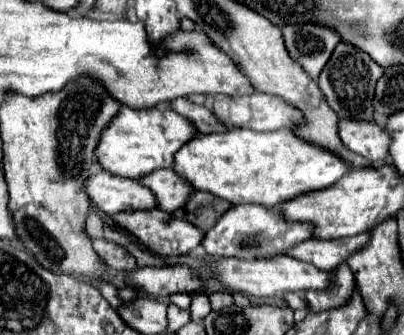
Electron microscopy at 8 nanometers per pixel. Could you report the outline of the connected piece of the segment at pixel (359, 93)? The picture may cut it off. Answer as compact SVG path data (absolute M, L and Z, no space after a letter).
M339 43L323 67L317 83L323 91L329 107L337 113L339 119L373 119L371 109L371 93L375 91L375 81L383 75L383 67L379 67L367 53L361 49L355 49L353 45Z

